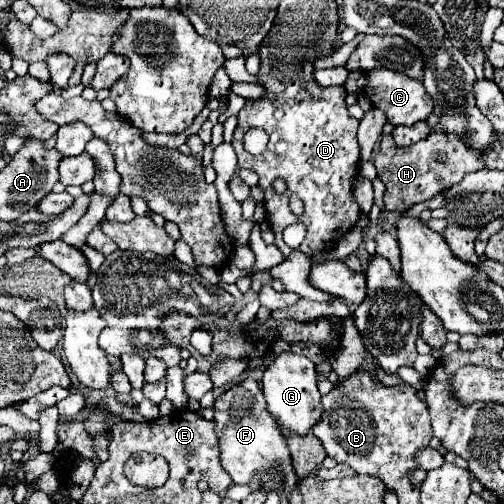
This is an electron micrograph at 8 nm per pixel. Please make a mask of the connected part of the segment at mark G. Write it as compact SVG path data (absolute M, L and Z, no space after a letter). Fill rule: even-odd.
M281 353L271 367L265 369L263 379L263 393L267 401L267 411L273 415L277 421L277 427L281 433L297 433L297 435L307 435L317 421L321 419L323 403L321 403L321 393L317 389L317 373L315 373L315 363L307 359L305 355L285 355Z

